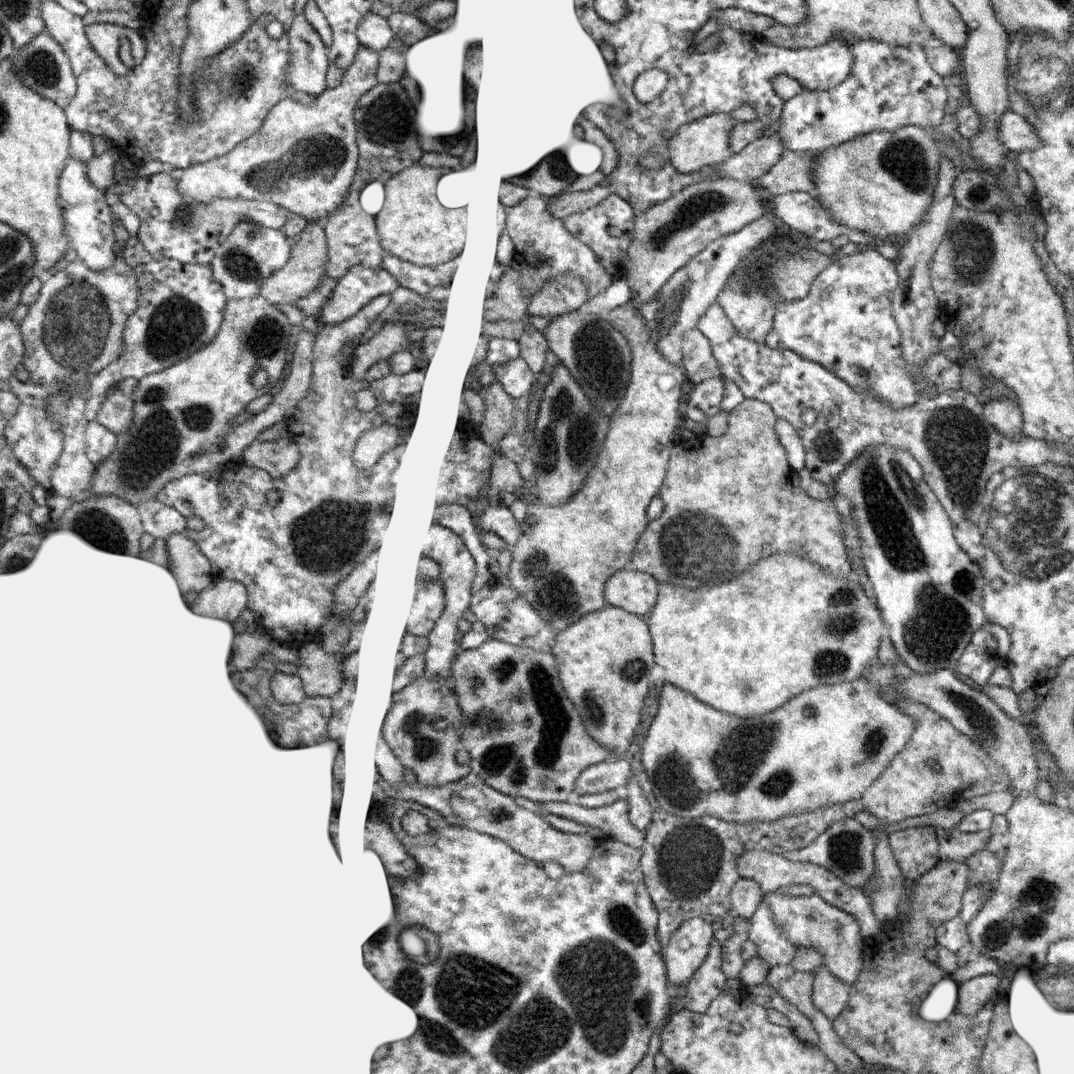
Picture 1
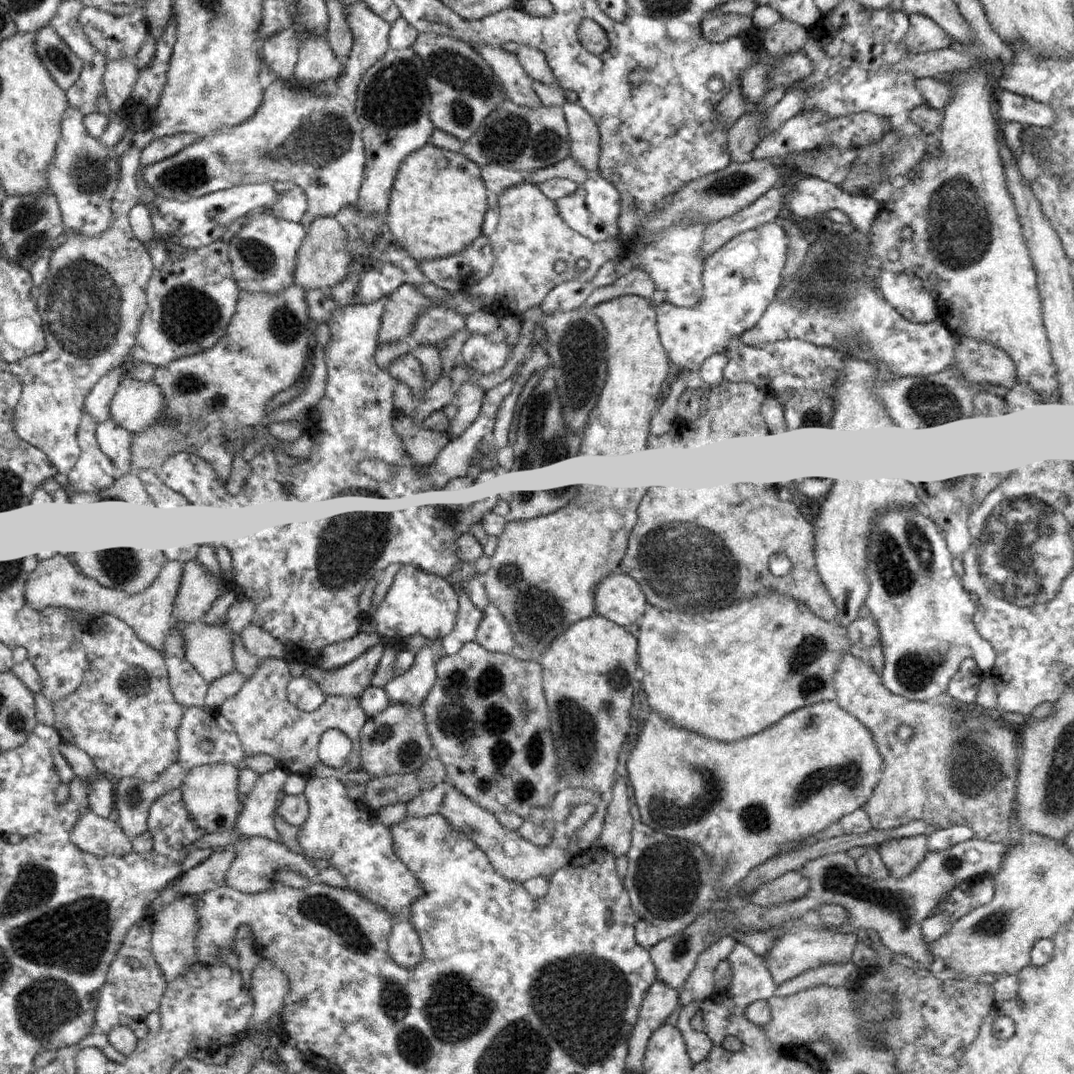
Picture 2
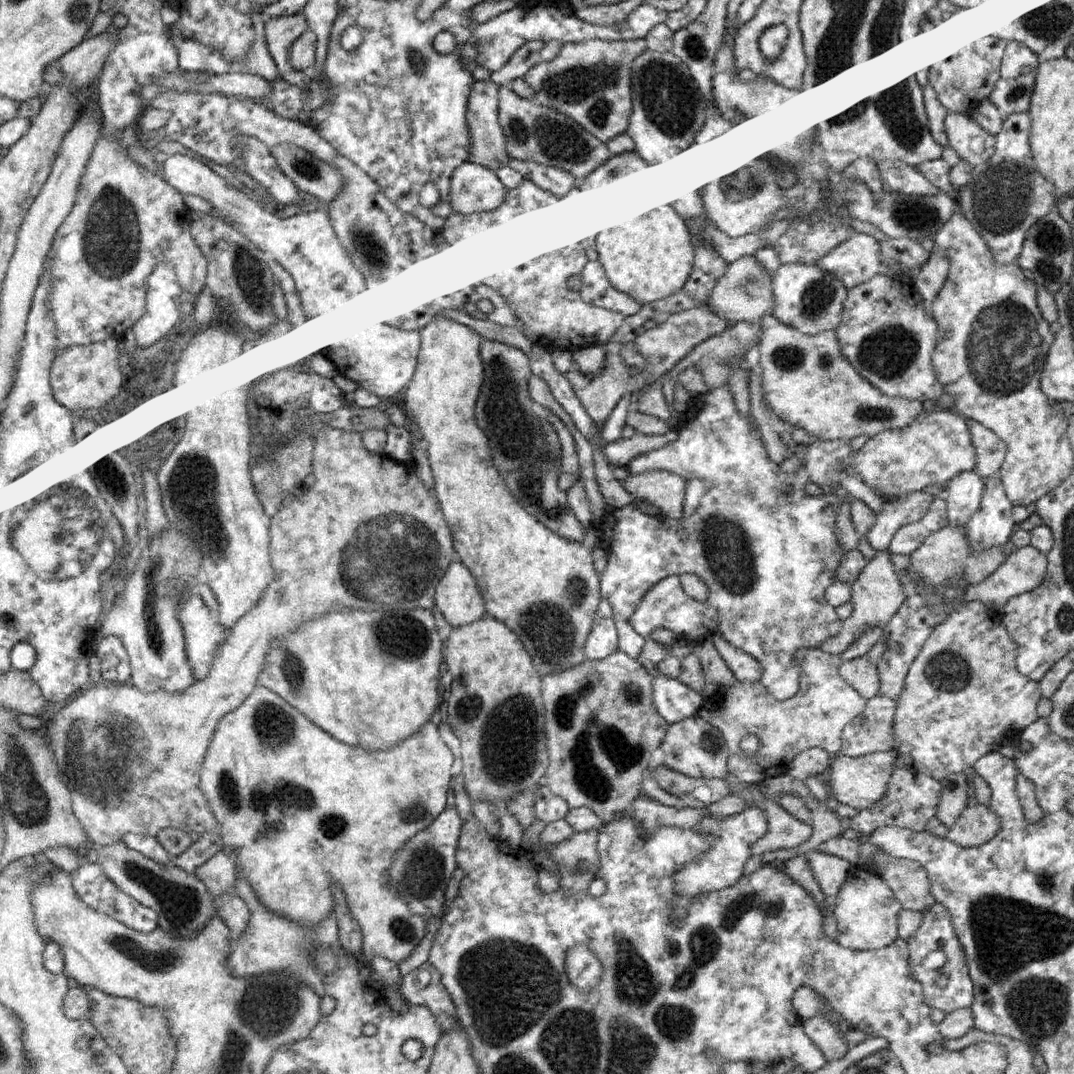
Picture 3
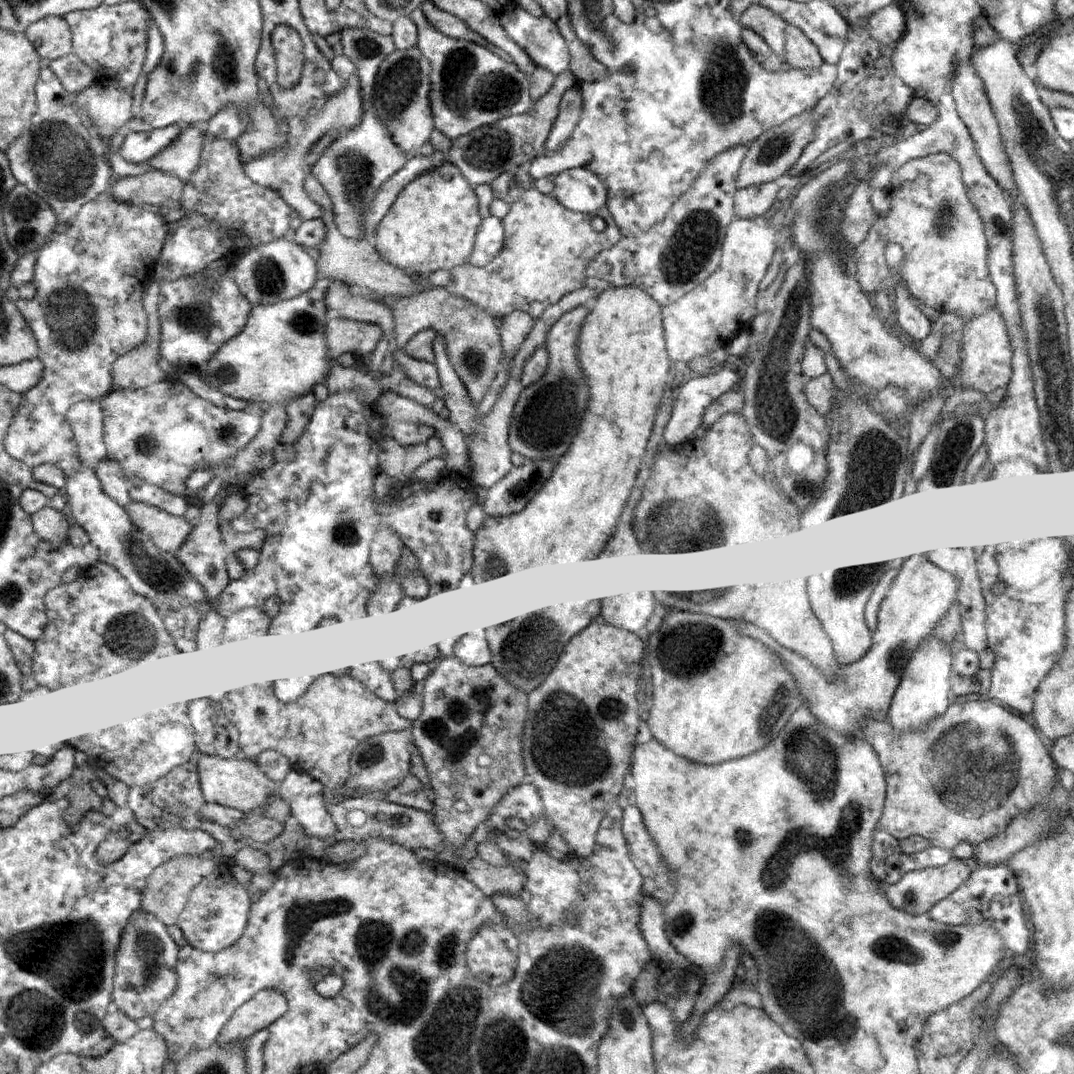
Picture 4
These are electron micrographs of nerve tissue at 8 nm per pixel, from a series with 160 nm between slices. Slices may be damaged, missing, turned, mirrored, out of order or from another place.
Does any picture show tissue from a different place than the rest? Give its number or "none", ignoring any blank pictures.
none

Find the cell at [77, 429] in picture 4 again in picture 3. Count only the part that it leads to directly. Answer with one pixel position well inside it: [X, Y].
[991, 452]

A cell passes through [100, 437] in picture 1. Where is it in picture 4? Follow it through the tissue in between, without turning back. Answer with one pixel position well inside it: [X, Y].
[114, 485]

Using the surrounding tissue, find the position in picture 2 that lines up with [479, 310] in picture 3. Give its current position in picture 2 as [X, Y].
[600, 282]

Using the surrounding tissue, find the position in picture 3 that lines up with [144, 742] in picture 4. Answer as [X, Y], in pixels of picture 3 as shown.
[939, 730]

